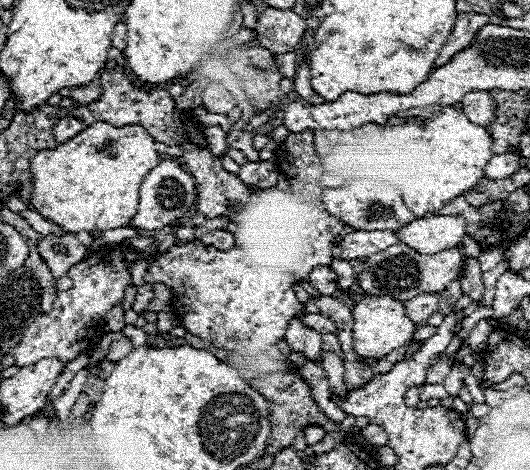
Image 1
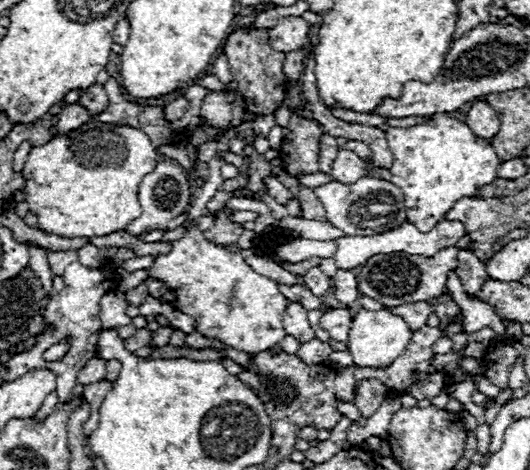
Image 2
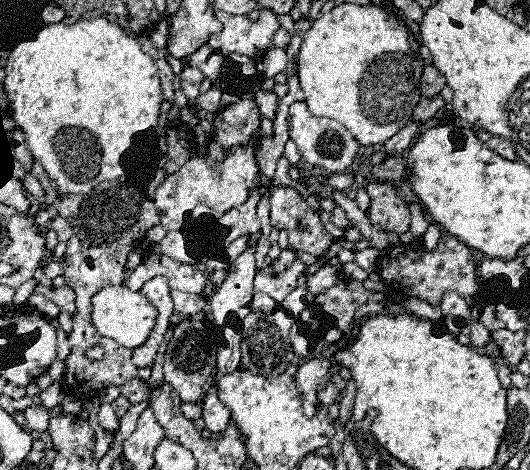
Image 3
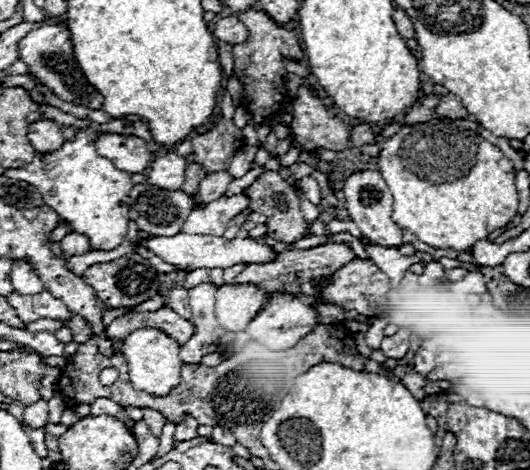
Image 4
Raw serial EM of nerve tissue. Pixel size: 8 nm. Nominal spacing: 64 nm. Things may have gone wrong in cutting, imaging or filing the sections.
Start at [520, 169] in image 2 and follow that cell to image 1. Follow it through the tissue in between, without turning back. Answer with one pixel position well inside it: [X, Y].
[502, 166]

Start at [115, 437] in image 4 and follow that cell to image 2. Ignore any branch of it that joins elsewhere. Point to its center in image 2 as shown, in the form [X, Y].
[428, 441]

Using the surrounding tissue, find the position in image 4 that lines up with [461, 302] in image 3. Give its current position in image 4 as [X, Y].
[245, 29]

